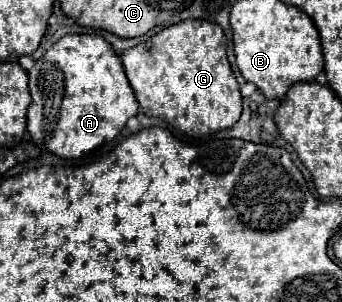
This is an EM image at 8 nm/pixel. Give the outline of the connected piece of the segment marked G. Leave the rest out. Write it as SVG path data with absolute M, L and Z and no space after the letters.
M202 19L180 21L124 51L120 59L144 115L158 117L194 139L230 129L240 119L242 95L226 57L220 25Z

